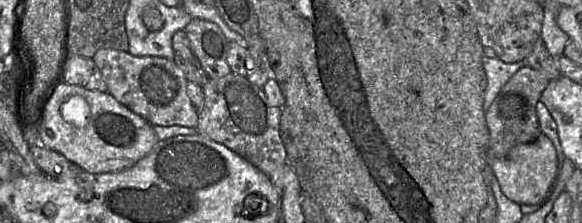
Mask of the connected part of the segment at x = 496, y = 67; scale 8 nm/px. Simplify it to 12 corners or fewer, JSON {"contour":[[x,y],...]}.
{"contour":[[483,56],[485,112],[522,66]]}

